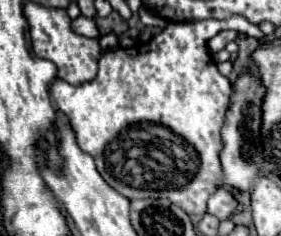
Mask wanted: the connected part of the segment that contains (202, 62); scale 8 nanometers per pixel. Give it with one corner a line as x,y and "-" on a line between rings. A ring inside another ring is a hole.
241,16
229,20
201,20
193,24
169,24
147,42
145,50
115,48
105,52
99,60
95,80
81,86
71,86
63,80
51,84
53,102
63,114
67,114
77,132
79,148
95,158
97,170
105,182
125,198
167,198
187,214
203,216
207,212
207,198
217,190
217,186
221,186
221,126
233,96
229,78
217,70
217,64
207,52
209,38
221,30
235,30
257,40
263,40
265,36
257,26
245,22

